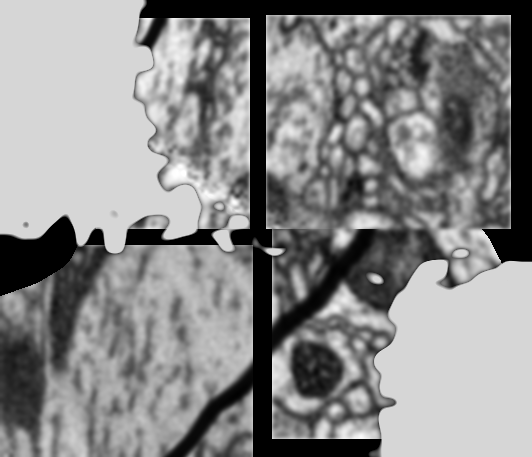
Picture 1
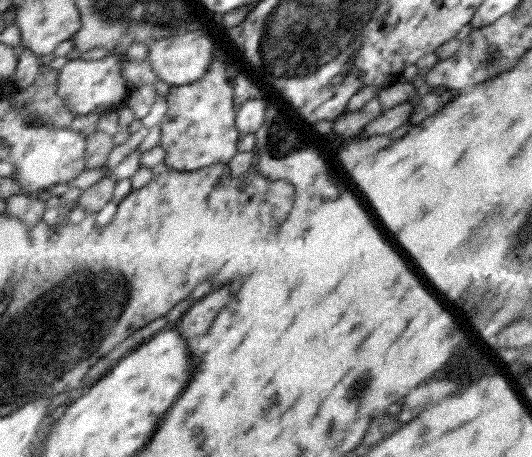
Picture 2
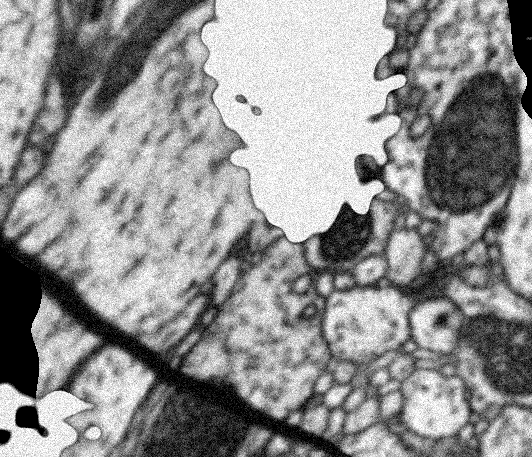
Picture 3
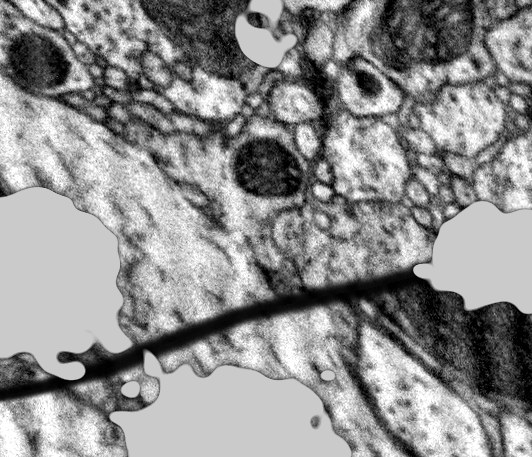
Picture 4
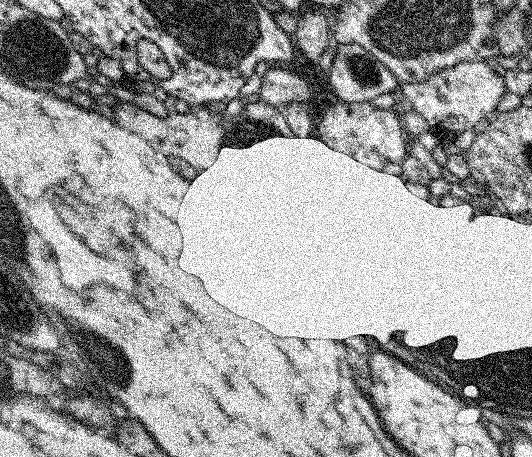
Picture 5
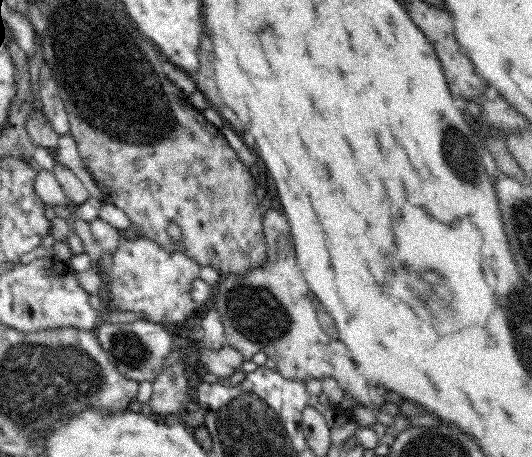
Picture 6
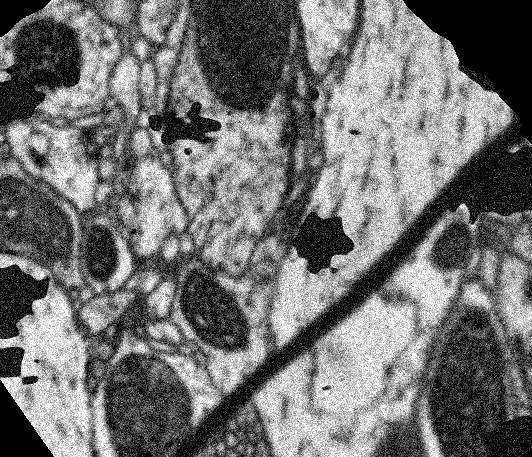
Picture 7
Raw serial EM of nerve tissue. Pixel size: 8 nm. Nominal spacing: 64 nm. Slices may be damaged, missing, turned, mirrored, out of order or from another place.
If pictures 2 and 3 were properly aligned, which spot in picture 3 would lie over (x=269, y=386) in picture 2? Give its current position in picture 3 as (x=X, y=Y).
(x=91, y=277)

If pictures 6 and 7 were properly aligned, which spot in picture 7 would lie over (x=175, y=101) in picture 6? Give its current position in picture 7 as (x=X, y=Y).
(x=279, y=90)

